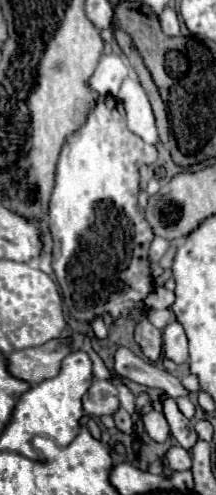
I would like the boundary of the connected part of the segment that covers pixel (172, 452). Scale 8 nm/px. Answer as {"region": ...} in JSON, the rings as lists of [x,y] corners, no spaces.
{"region":[[[171,446],[165,454],[167,464],[171,466],[171,470],[191,470],[193,464],[193,456],[189,450],[181,448],[181,446]]]}

